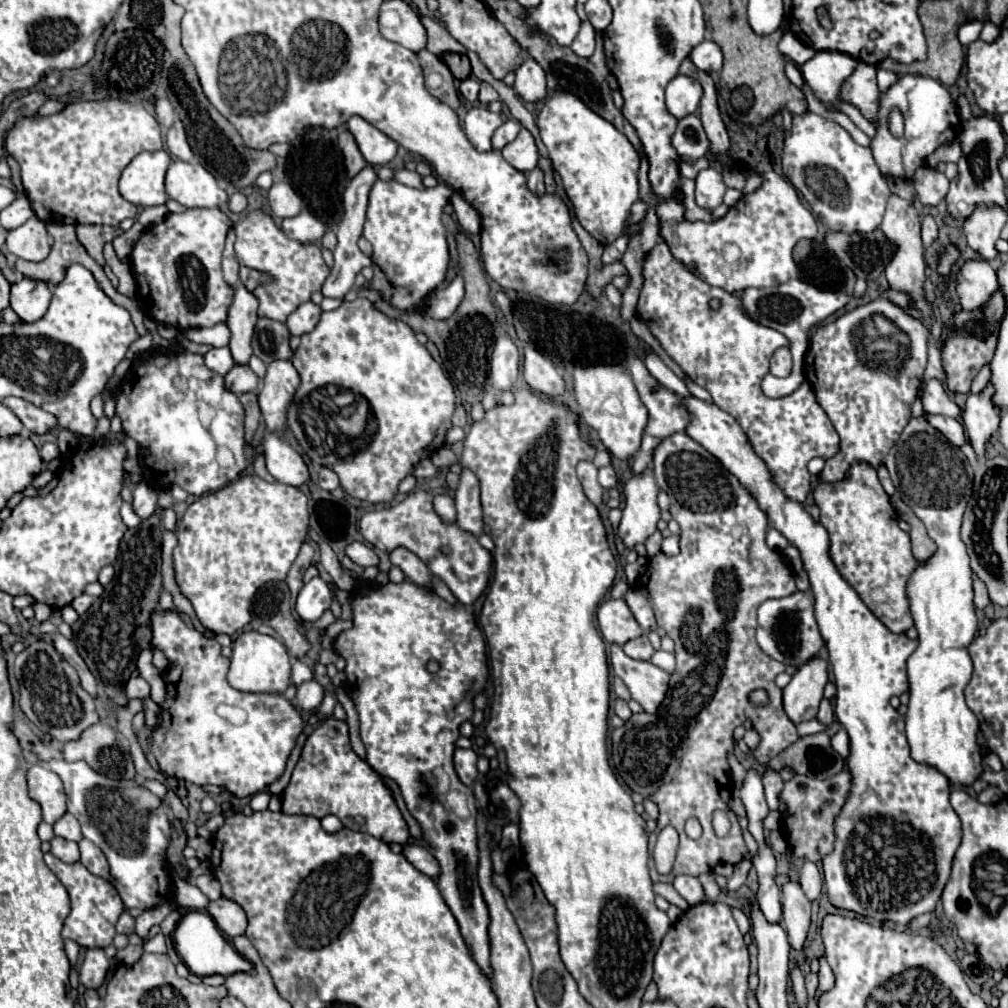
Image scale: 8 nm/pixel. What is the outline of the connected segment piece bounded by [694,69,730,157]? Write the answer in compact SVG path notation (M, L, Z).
M698 69L696 77L694 77L702 89L704 89L704 95L702 95L702 101L700 101L700 119L704 123L704 129L706 129L706 135L710 139L710 151L714 155L724 155L728 153L728 147L730 147L730 139L728 139L728 131L726 131L726 125L720 117L720 109L718 109L718 91L716 91L716 85L712 81L712 77L704 71Z

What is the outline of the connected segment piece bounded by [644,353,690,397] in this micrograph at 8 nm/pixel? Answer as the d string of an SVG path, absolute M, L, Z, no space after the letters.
M648 353L648 357L646 357L646 367L648 367L648 371L666 387L666 389L670 389L670 391L674 391L676 395L690 395L688 393L688 389L686 389L686 385L684 385L684 381L680 379L680 377L676 377L664 363L662 363L662 359L656 355L656 353Z

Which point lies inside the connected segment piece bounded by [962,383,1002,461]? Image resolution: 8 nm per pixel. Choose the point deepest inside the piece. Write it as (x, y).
(980, 416)

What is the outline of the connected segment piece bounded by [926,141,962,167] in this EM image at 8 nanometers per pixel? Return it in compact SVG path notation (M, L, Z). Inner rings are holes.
M952 141L950 145L942 145L942 147L938 147L928 159L926 159L926 163L930 165L930 167L938 167L940 163L948 163L948 161L958 161L960 159L960 155L962 155L962 149L960 149L960 143L958 141Z

